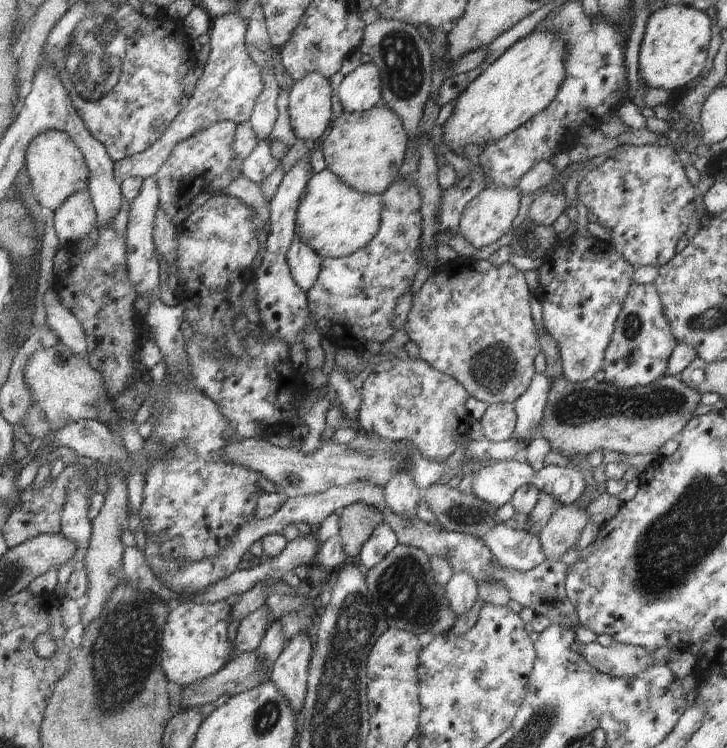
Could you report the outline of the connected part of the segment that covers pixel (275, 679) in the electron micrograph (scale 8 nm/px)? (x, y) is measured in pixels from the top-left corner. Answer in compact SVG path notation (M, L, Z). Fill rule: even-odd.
M308 632L291 639L270 668L268 678L285 696L296 718L307 695L307 672L313 649L310 642Z

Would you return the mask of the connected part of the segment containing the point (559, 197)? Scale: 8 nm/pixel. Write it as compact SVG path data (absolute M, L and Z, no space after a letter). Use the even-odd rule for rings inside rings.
M547 190L540 193L529 207L528 220L533 223L550 226L564 212L566 195L561 190Z

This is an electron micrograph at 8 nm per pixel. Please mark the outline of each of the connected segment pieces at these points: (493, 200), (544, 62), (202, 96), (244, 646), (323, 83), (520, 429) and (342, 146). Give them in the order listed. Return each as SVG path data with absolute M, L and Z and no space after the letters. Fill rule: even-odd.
M485 188L466 205L466 208L463 208L459 222L459 234L474 248L481 249L484 246L490 246L492 242L496 242L512 228L512 222L518 214L520 198L521 194L517 189Z
M553 31L532 32L490 63L456 99L457 104L443 126L442 140L446 146L457 155L469 144L484 149L486 142L501 139L542 112L554 100L566 74L564 42Z
M237 14L224 15L212 20L214 27L209 36L211 50L202 76L197 80L193 95L182 112L173 120L171 126L152 147L139 155L118 161L114 166L114 176L118 182L128 177L145 179L154 177L166 162L174 147L186 137L209 127L218 121L232 121L237 125L251 119L253 108L263 89L261 68L249 55L245 45L247 20Z
M264 604L251 615L240 621L233 648L238 652L249 653L257 650L266 632L268 622L267 606Z
M318 73L307 74L289 90L288 112L297 138L316 142L330 126L333 89L329 79Z
M535 373L526 392L514 402L517 416L513 438L517 441L530 440L539 426L550 390L551 379L544 373Z
M387 106L372 107L369 111L349 113L338 117L325 139L322 150L327 169L333 172L350 188L367 195L381 195L399 176L400 167L406 156L407 130L401 118Z

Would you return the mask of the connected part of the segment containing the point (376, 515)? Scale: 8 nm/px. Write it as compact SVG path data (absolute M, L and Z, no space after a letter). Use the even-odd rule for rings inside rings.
M362 503L348 505L340 512L341 545L349 561L355 561L362 545L373 535L374 529L383 523L379 509Z

